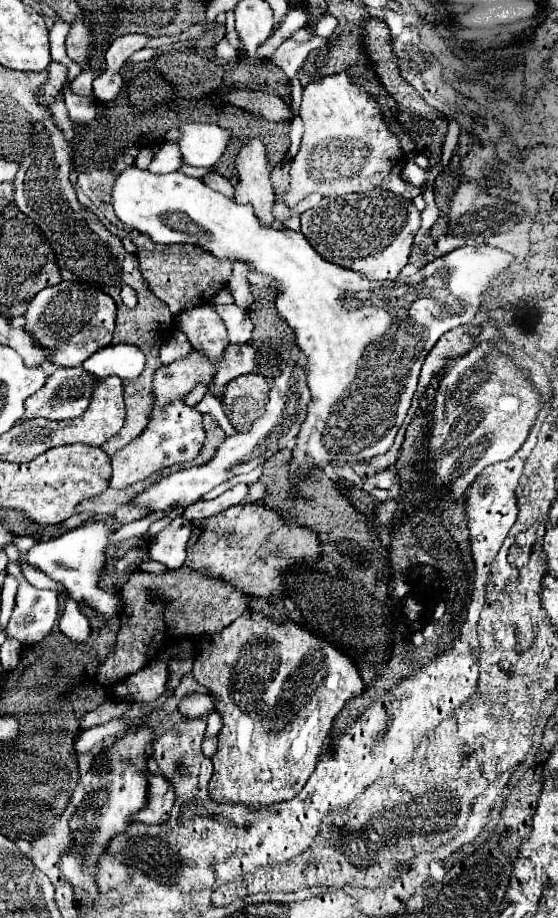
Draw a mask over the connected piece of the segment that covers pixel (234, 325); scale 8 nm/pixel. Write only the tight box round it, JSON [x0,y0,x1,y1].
[213,306,253,344]

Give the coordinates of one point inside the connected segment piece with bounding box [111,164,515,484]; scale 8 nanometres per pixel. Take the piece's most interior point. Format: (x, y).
(329, 307)

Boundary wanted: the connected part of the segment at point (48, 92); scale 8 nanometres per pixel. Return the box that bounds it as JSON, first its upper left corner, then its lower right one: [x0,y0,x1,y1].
[35,62,67,110]

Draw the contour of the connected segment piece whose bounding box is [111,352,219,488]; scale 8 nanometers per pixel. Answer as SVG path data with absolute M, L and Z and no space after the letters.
M197 352L191 356L177 360L169 366L159 368L153 380L153 394L155 394L155 406L149 418L149 424L145 432L135 438L131 444L121 448L113 458L113 476L111 476L111 488L127 488L135 482L141 482L149 478L155 472L161 472L175 464L185 464L197 458L201 452L205 430L201 424L201 414L197 410L189 410L189 406L181 400L187 392L193 390L195 384L203 382L209 384L213 374L217 372L217 362L207 362L207 358L201 358Z

